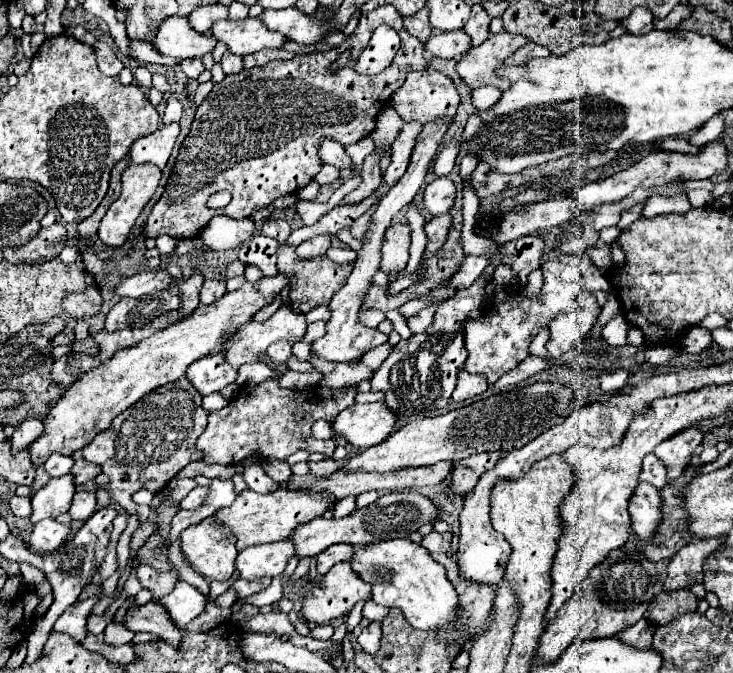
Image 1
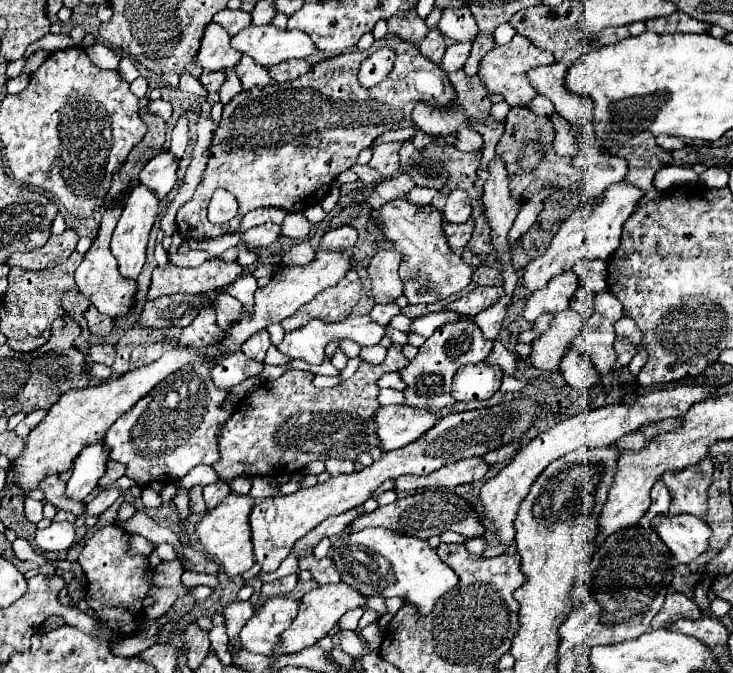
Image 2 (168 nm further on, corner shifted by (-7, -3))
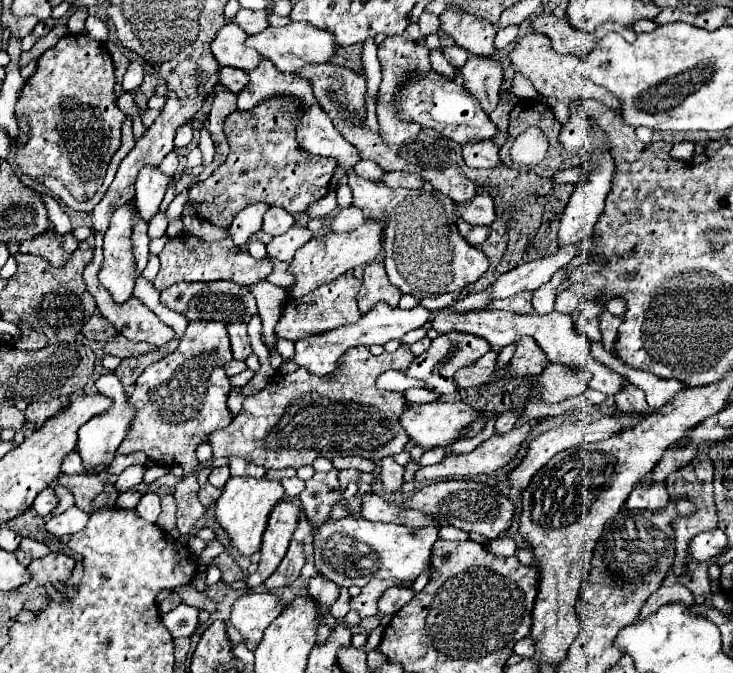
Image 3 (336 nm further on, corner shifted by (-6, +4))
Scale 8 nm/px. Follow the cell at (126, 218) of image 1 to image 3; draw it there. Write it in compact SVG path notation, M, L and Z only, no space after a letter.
M134 200L128 204L122 204L112 220L110 220L110 228L104 236L104 262L102 262L102 272L100 272L100 282L104 288L108 288L108 292L112 294L112 298L116 302L126 302L132 296L132 288L134 288L134 272L136 272L136 260L134 260L134 246L132 246L132 228L134 228L134 216L138 216L136 212L136 204Z

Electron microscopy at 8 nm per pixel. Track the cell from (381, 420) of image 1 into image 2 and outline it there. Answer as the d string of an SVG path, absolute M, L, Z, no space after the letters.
M387 405L377 411L375 421L379 427L377 435L383 441L381 449L387 453L421 439L439 421L439 417L429 409L415 409L409 405Z

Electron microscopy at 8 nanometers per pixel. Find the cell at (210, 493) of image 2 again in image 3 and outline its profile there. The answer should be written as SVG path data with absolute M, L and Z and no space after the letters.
M224 466L224 468L214 468L212 474L210 474L210 478L208 478L208 482L212 486L216 486L216 488L224 488L224 484L226 484L228 478L230 478L230 470L228 470L228 466Z

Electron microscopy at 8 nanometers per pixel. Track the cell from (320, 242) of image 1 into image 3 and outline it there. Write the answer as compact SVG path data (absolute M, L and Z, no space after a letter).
M350 206L350 208L340 210L340 212L334 216L334 220L332 220L332 230L334 230L334 232L352 232L352 230L358 228L360 224L364 224L364 214L362 214L358 208Z

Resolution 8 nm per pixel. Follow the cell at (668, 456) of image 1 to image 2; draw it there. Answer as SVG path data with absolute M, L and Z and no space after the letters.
M705 459L705 463L697 463L687 467L685 471L677 471L673 475L665 475L663 483L669 489L671 505L669 515L689 513L699 519L707 515L707 491L713 477L713 461Z

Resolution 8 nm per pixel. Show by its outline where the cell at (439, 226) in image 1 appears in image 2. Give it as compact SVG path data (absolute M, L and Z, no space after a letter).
M473 221L463 223L463 225L451 225L451 223L445 225L445 237L447 237L449 245L453 247L453 251L463 251L465 249L465 245L471 239L473 229L475 229Z

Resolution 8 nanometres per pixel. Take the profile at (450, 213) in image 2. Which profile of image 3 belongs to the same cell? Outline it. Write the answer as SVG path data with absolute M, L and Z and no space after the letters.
M476 194L468 204L456 204L456 212L468 224L486 224L490 226L494 220L494 204L488 194Z

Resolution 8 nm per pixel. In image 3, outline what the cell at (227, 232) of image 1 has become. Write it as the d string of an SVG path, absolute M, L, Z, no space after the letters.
M270 208L266 214L264 214L264 222L262 222L262 230L272 234L272 236L280 236L284 232L288 232L288 228L292 226L292 218L288 212L280 212L280 208Z

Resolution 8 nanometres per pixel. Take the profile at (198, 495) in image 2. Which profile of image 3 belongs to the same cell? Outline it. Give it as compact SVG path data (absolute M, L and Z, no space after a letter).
M204 484L204 486L200 486L200 492L198 492L198 500L204 504L204 506L212 506L216 500L218 500L218 496L220 496L220 490L218 488L214 488L212 484Z

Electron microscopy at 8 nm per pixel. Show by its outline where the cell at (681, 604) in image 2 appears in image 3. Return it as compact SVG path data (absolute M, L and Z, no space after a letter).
M662 584L644 604L644 608L640 610L640 618L648 618L652 612L656 612L658 608L662 608L664 604L684 604L684 606L692 606L694 604L694 594L684 586L684 584Z

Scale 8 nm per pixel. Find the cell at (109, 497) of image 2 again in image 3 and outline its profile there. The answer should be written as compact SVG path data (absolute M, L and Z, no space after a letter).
M130 466L130 468L126 468L126 470L118 476L118 480L116 480L114 488L116 488L118 492L130 490L132 486L136 486L136 484L140 484L140 482L142 482L142 472L144 472L144 468L142 468L142 466Z

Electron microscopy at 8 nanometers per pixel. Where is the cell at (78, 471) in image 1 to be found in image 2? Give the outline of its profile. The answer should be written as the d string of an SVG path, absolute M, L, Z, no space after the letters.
M109 461L107 463L107 473L101 477L101 483L99 483L99 487L101 489L105 489L105 487L109 487L109 485L113 485L119 477L123 477L125 475L125 465L121 465L121 463L117 463L117 461Z

